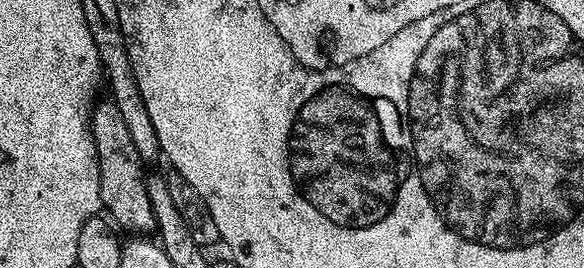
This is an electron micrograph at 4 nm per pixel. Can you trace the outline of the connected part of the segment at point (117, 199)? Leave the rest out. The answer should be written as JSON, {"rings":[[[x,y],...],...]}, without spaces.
{"rings":[[[110,98],[97,99],[93,103],[91,126],[100,171],[100,202],[103,211],[117,225],[120,223],[122,227],[129,228],[132,234],[151,233],[155,229],[156,219],[150,207],[150,196],[146,194],[146,164],[140,159],[138,150],[134,150],[126,121]]]}

